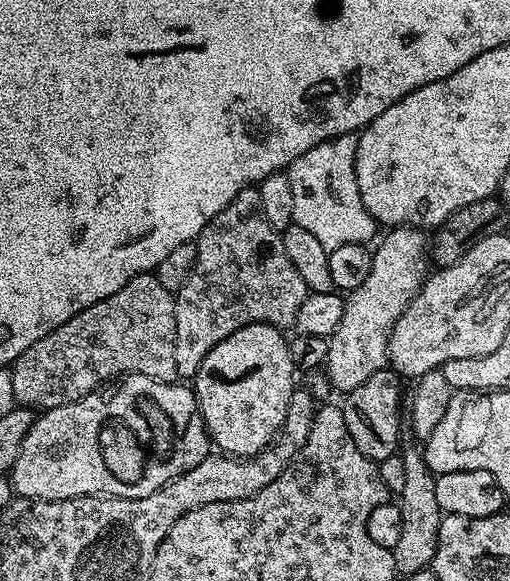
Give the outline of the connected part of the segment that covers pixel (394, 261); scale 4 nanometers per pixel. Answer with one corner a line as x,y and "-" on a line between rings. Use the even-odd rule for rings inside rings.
394,226
382,241
377,241
378,249
372,252
372,270
368,278
360,282
354,291
345,297
344,318
340,326
329,336
328,358
324,365
330,385
339,393
356,390
376,370
387,367
388,342
400,314
412,302
412,298
426,282
432,268
432,256
428,251
427,233
421,228

